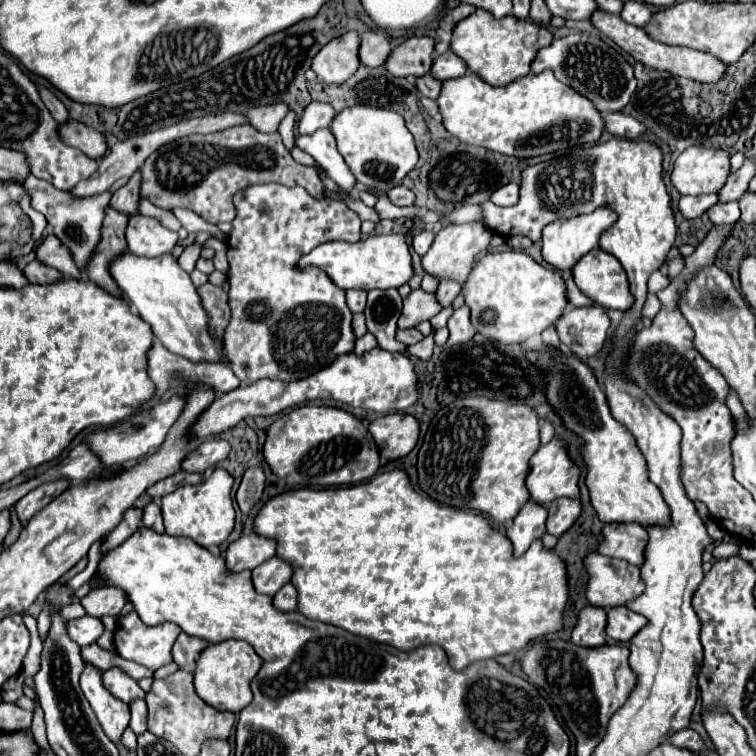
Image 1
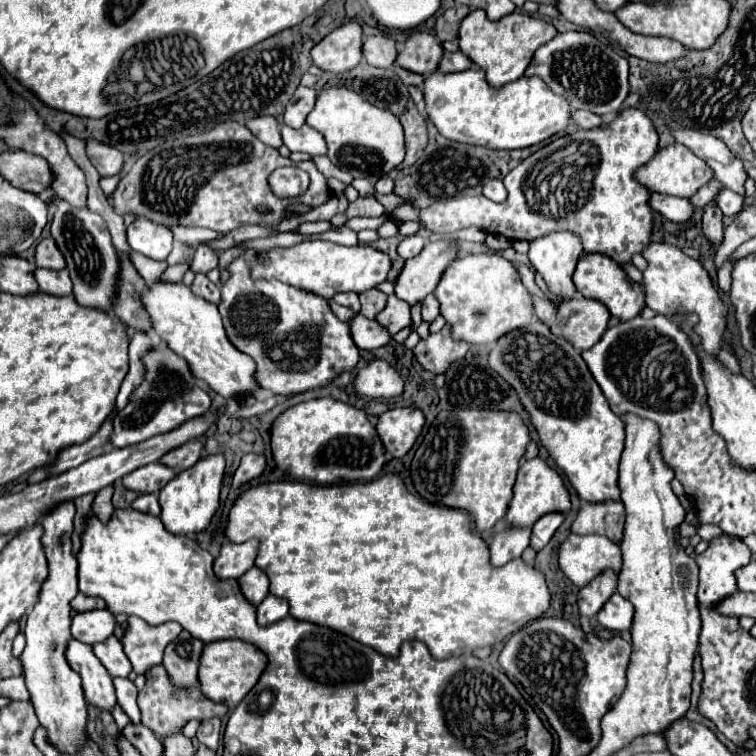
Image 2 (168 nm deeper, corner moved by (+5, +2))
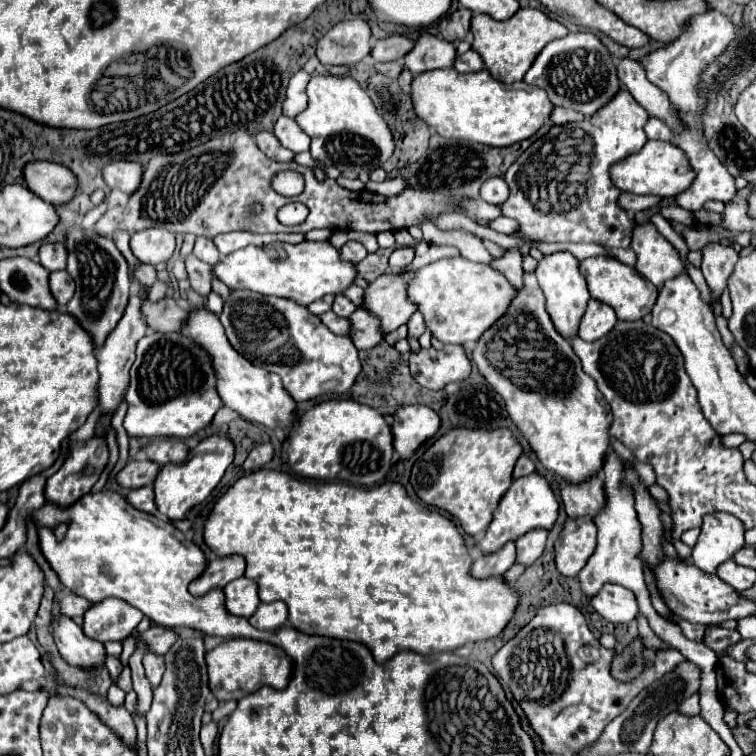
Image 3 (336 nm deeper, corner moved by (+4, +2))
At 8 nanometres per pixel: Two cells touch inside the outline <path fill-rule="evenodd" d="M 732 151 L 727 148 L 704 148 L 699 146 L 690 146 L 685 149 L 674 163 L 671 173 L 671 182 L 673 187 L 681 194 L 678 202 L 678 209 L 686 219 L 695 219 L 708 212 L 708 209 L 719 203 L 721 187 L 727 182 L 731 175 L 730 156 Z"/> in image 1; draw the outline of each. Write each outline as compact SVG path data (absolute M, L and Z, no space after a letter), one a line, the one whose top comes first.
M690 146L685 149L674 163L671 173L671 182L673 187L681 196L700 196L704 194L714 194L720 191L721 187L727 182L731 175L730 156L732 151L727 148L704 148L699 146Z
M717 193L700 196L685 195L680 196L677 207L682 213L681 215L686 219L695 219L707 213L708 209L713 205L717 205L717 203L719 203L719 195Z

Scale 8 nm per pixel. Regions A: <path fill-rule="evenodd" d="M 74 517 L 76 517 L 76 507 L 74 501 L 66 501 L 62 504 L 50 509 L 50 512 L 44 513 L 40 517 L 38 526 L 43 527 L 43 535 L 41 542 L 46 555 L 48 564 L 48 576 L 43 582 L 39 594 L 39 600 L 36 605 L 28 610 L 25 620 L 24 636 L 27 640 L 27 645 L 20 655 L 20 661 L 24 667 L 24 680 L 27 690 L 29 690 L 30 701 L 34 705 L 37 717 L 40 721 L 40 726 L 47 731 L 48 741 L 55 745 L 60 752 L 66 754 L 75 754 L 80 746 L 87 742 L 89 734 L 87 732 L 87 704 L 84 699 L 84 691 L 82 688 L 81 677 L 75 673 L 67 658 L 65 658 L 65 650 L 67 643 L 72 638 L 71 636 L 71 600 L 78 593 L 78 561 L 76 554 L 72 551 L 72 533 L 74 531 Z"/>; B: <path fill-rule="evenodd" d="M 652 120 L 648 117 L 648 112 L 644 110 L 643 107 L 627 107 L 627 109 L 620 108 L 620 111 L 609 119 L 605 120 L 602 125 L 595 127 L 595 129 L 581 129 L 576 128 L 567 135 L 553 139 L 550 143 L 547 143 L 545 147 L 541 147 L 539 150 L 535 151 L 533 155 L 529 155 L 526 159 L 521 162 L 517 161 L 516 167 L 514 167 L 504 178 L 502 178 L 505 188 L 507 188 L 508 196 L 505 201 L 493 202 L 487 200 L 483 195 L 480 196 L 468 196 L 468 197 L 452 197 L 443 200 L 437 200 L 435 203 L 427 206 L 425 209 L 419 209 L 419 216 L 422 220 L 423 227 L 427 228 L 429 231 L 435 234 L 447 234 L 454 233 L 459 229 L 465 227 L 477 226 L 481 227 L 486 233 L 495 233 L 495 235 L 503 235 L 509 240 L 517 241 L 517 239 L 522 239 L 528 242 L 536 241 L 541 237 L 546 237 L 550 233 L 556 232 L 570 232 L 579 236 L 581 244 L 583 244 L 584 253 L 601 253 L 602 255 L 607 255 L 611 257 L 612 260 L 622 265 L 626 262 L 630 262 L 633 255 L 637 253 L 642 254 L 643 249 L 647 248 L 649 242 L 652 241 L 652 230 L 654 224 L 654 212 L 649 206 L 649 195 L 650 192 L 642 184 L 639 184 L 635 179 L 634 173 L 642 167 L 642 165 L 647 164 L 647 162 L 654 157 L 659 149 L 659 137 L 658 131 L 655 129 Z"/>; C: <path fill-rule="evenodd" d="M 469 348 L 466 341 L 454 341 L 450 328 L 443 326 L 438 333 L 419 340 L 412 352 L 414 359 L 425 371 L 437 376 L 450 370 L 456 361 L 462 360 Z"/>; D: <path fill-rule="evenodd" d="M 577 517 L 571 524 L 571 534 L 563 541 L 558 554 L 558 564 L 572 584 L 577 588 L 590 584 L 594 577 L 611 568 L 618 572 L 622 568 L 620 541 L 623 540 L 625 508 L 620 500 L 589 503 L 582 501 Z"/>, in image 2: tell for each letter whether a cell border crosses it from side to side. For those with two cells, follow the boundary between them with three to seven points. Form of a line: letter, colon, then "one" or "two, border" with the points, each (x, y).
A: one
B: one
C: one
D: two, border (572, 533), (603, 534), (619, 544)

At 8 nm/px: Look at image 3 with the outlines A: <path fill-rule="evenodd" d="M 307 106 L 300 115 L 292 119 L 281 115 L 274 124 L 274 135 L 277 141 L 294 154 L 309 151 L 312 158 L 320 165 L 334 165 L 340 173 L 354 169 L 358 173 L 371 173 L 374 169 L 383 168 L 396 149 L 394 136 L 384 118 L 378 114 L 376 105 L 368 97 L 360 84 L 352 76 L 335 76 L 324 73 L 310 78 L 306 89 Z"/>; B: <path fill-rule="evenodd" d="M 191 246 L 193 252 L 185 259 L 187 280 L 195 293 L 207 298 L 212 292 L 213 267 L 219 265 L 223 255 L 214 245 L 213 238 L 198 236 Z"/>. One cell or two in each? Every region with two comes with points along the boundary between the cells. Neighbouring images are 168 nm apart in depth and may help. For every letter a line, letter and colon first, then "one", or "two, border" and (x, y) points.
A: two, border (295, 119), (295, 122), (309, 140), (309, 150)
B: two, border (192, 252), (196, 257), (207, 262), (212, 267)

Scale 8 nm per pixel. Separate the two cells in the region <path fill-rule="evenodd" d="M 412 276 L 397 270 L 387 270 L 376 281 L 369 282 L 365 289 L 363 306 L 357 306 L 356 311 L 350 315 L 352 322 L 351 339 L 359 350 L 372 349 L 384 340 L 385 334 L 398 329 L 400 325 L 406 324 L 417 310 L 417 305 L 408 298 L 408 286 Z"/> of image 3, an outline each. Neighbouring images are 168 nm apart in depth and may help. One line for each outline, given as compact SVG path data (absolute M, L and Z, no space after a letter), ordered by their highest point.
M387 270L365 289L363 308L380 317L385 334L406 324L417 310L408 298L408 286L412 276L397 270Z
M357 306L350 315L352 322L351 339L359 350L372 349L384 340L385 333L381 327L380 317L373 316L366 308Z

